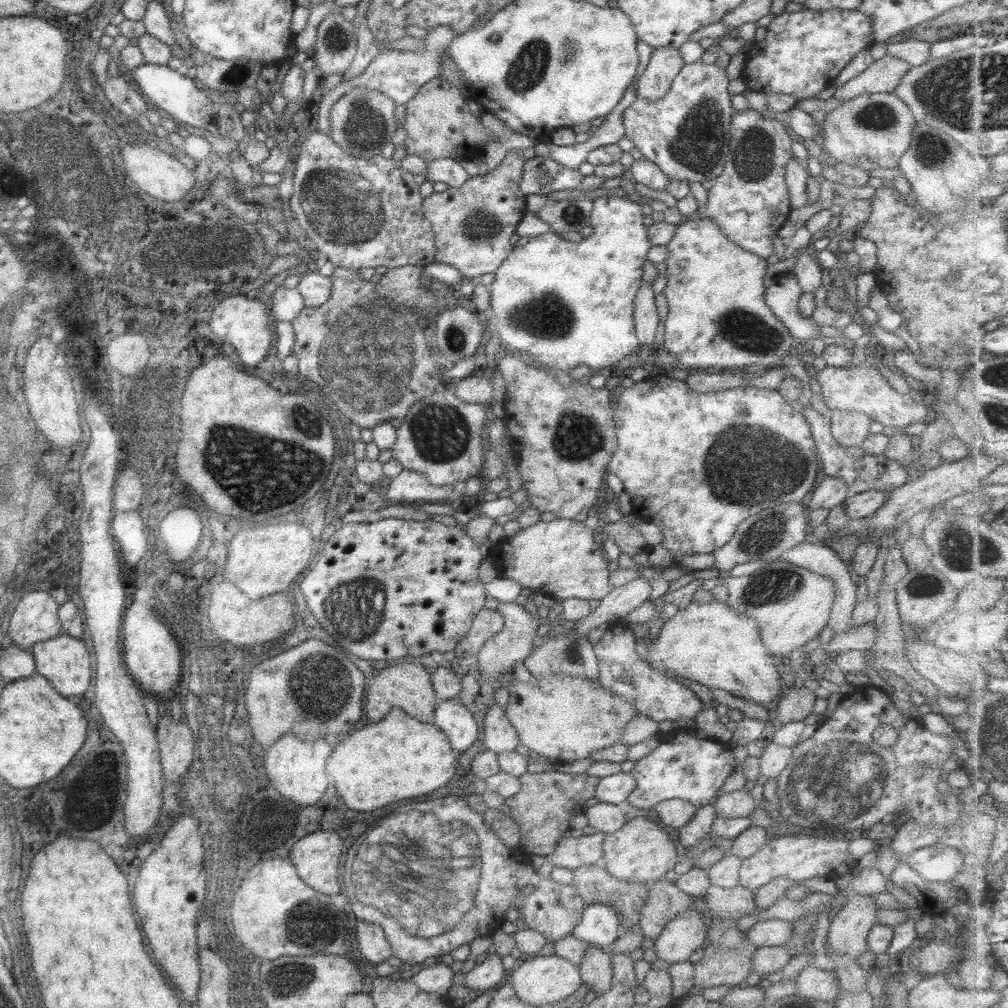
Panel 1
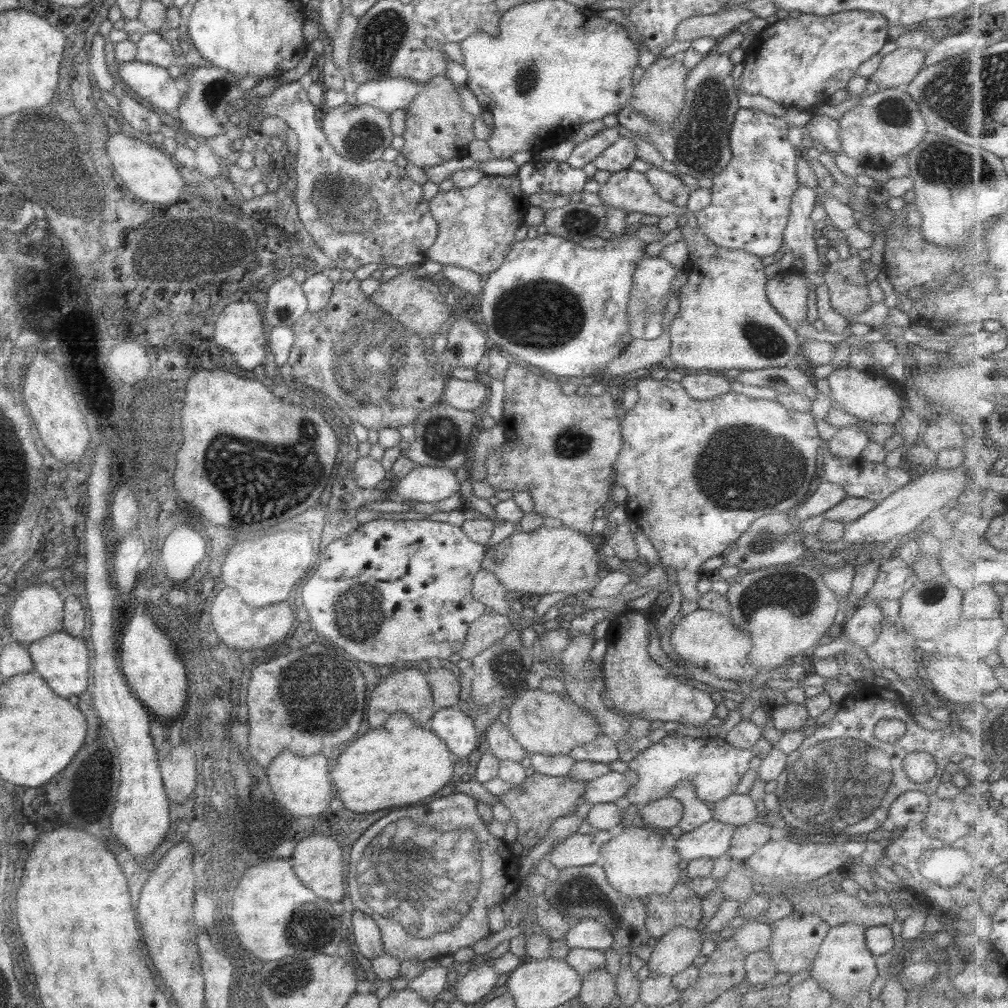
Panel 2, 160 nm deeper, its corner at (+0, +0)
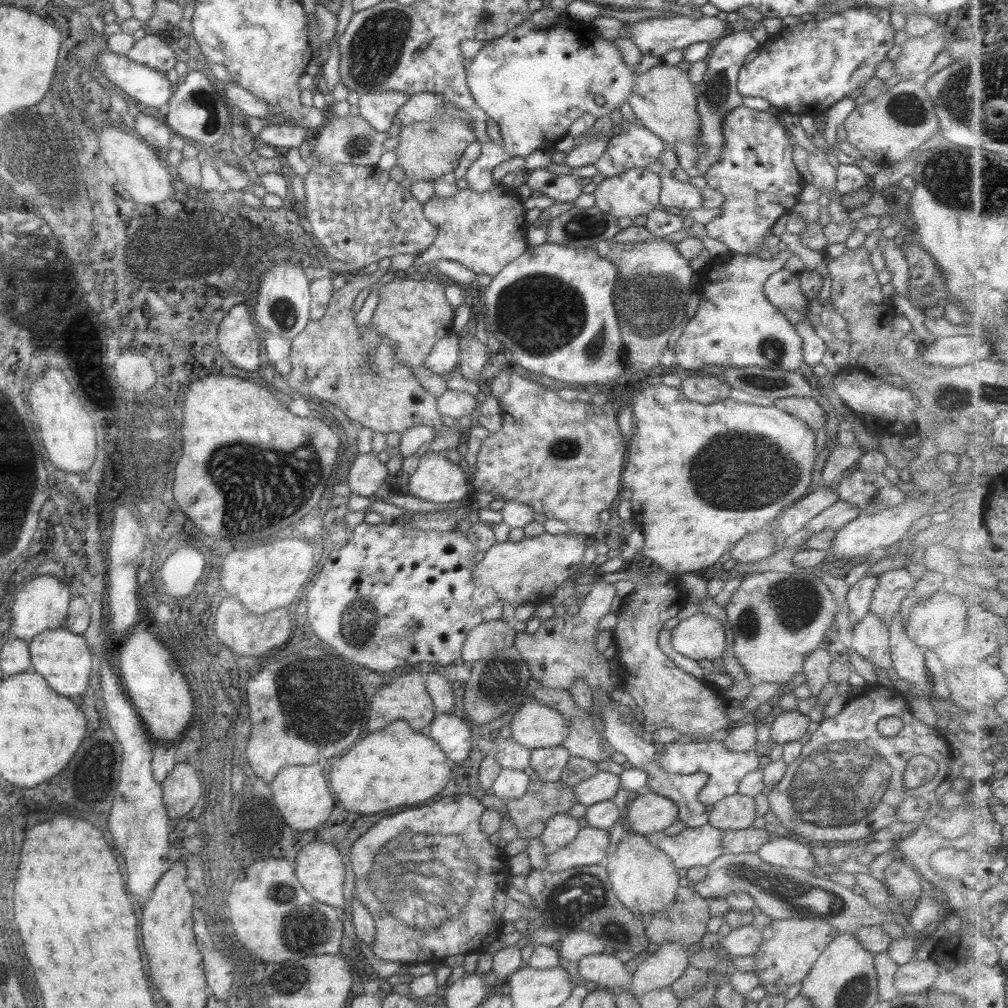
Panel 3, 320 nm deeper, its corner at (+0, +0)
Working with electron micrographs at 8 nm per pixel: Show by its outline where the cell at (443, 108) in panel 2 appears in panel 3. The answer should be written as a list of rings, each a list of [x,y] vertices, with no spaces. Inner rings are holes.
[[[432,118],[425,122],[415,122],[401,127],[398,136],[397,146],[393,150],[396,165],[411,183],[418,180],[433,182],[443,174],[452,172],[465,147],[476,140],[469,124],[455,118]]]

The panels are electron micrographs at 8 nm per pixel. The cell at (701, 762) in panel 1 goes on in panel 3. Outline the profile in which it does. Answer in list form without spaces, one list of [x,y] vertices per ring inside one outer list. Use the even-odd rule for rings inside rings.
[[[711,738],[695,739],[685,744],[674,741],[664,745],[666,752],[663,755],[656,754],[656,763],[663,770],[674,775],[695,774],[699,771],[707,777],[706,783],[696,796],[697,802],[700,802],[707,808],[721,800],[721,798],[735,794],[737,785],[743,776],[753,772],[755,769],[761,768],[757,761],[760,749],[733,752],[725,750],[721,741],[714,741]]]

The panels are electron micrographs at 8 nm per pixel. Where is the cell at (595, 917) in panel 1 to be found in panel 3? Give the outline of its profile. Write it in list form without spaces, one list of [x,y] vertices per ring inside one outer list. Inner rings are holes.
[[[585,931],[571,932],[560,939],[558,956],[561,964],[567,962],[579,963],[579,960],[591,954],[600,954],[604,951],[603,941]]]

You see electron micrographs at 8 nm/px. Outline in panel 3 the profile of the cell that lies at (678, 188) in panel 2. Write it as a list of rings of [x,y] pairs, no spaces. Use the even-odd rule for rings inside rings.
[[[660,174],[660,191],[658,201],[661,206],[671,208],[685,208],[695,210],[702,206],[700,189],[690,185],[688,182],[681,182],[673,179],[671,174]]]

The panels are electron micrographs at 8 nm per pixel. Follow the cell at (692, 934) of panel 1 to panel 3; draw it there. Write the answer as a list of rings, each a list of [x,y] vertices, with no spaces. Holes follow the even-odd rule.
[[[663,942],[653,954],[644,954],[632,973],[628,991],[637,1000],[652,990],[668,987],[688,966],[687,948],[676,942]]]

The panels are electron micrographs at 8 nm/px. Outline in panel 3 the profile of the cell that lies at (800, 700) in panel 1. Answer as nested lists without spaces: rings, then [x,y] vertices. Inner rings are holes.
[[[776,711],[768,722],[771,723],[768,742],[783,745],[798,741],[805,734],[809,720],[797,711]]]

